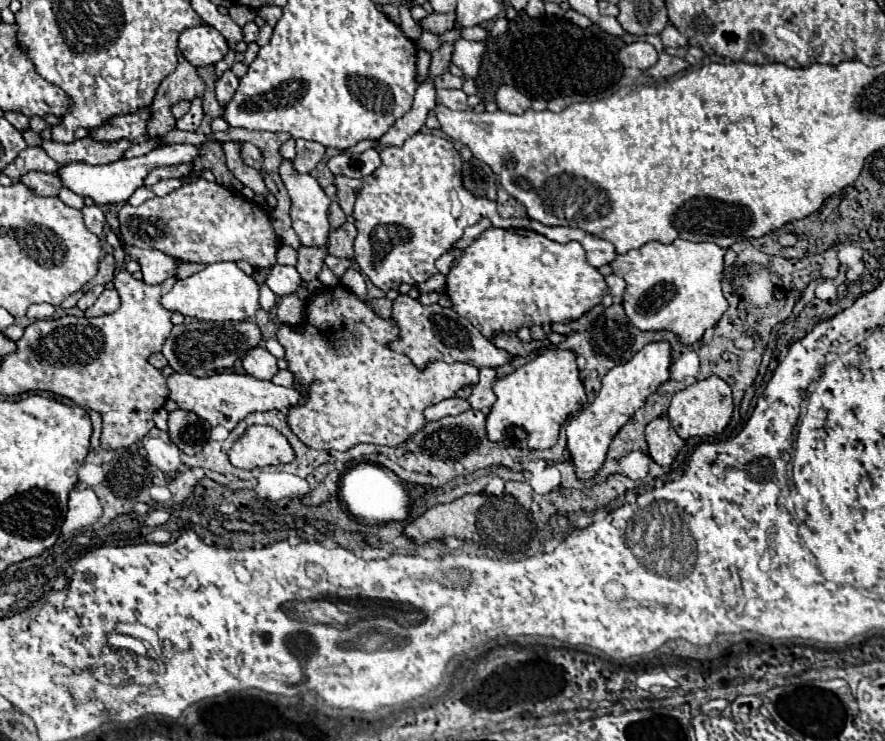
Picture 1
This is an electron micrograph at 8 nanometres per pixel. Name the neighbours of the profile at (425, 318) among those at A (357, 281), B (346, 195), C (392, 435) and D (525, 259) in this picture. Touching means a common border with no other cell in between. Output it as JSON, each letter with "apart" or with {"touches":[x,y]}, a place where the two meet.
{"A":"apart","B":"apart","C":{"touches":[428,363]},"D":{"touches":[470,322]}}

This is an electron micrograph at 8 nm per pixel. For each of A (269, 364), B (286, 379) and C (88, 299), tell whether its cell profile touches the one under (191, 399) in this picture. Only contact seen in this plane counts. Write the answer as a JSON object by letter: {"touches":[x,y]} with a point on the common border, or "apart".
{"A":{"touches":[258,377]},"B":{"touches":[283,385]},"C":"apart"}

